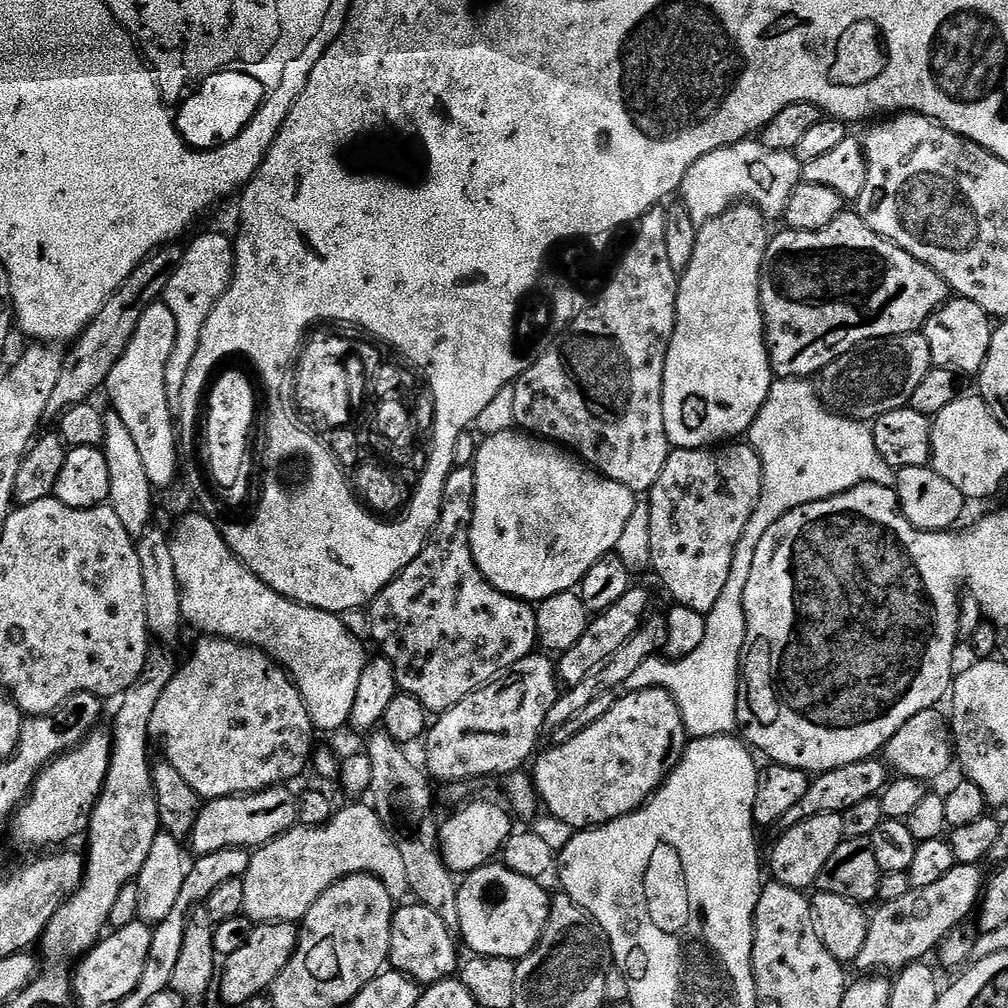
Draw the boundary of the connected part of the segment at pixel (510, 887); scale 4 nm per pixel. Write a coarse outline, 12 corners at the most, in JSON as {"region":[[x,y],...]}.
{"region":[[493,862],[458,884],[469,953],[521,961],[552,909],[539,879]]}

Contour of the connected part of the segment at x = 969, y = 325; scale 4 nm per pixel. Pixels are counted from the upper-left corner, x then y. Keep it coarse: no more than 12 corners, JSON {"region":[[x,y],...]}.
{"region":[[952,298],[922,334],[935,367],[976,374],[993,317]]}

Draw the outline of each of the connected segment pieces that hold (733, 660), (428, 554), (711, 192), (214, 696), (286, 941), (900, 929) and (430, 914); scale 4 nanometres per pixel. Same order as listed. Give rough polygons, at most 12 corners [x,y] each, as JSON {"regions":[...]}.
{"regions":[[[773,379],[746,433],[762,494],[702,646],[642,662],[689,737],[738,726],[746,582],[762,534],[859,484],[896,487],[867,423]],[[475,467],[372,599],[399,691],[429,714],[533,655],[536,609],[478,570]],[[749,138],[698,158],[678,196],[708,208],[755,204],[780,218],[802,165]],[[200,638],[150,718],[205,801],[287,785],[318,736],[260,648]],[[257,923],[218,976],[228,1004],[269,991],[296,953],[295,923]],[[980,864],[871,913],[864,974],[923,961],[977,911]],[[434,910],[392,913],[391,967],[421,986],[455,977],[462,960]]]}

